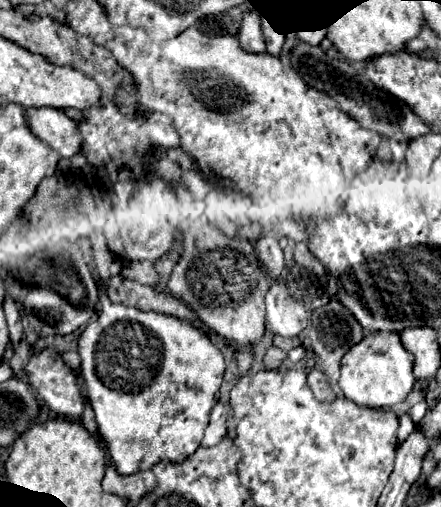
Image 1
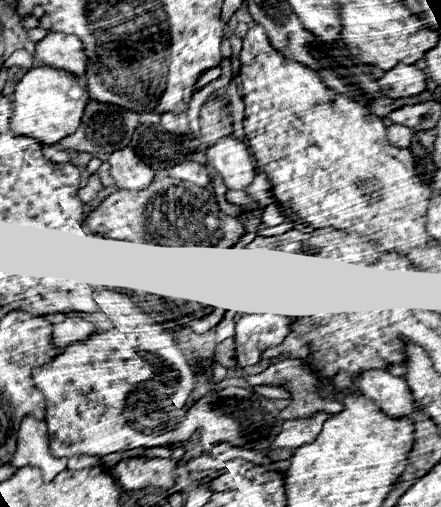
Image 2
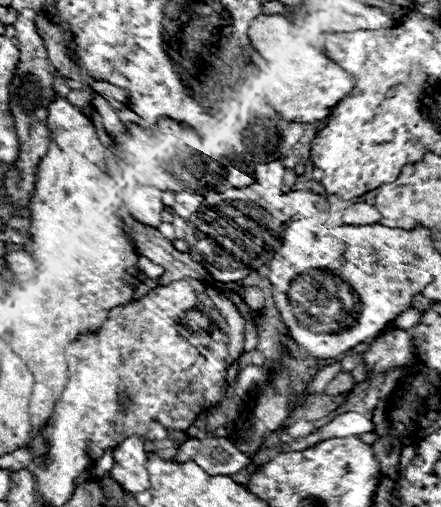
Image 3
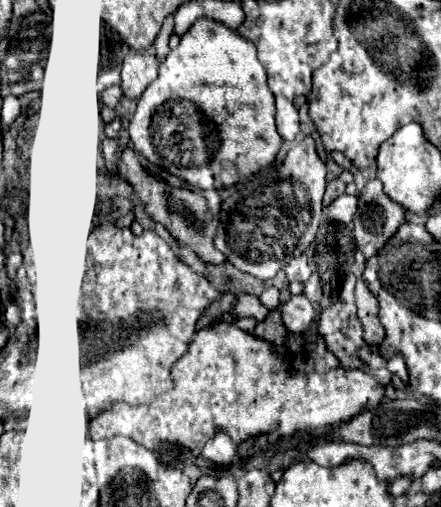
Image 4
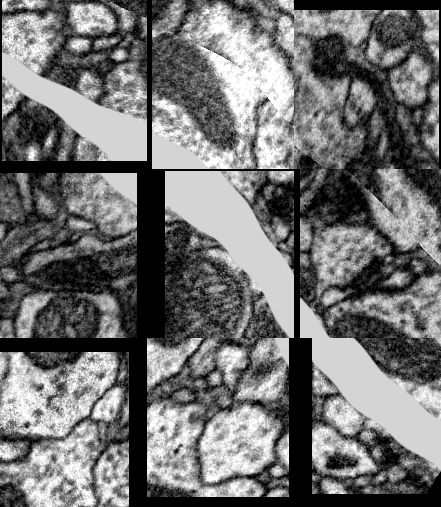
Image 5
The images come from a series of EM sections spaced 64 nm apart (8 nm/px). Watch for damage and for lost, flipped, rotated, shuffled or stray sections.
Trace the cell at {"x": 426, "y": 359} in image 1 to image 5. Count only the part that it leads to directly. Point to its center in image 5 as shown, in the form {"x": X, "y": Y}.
{"x": 344, "y": 416}

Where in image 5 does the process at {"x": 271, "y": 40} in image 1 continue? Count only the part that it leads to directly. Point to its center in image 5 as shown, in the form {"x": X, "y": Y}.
{"x": 391, "y": 37}

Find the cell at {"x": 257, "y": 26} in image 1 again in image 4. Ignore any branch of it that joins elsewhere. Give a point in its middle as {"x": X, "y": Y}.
{"x": 219, "y": 450}

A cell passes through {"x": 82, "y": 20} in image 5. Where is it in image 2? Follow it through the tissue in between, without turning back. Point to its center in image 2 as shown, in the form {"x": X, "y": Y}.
{"x": 391, "y": 394}

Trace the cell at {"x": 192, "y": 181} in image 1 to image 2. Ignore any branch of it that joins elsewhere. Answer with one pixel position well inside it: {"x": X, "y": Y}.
{"x": 272, "y": 231}

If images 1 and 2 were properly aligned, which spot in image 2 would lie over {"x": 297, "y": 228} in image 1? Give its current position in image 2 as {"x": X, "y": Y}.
{"x": 206, "y": 137}

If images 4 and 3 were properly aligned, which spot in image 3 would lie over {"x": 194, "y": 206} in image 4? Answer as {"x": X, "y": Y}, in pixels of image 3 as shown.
{"x": 254, "y": 290}

